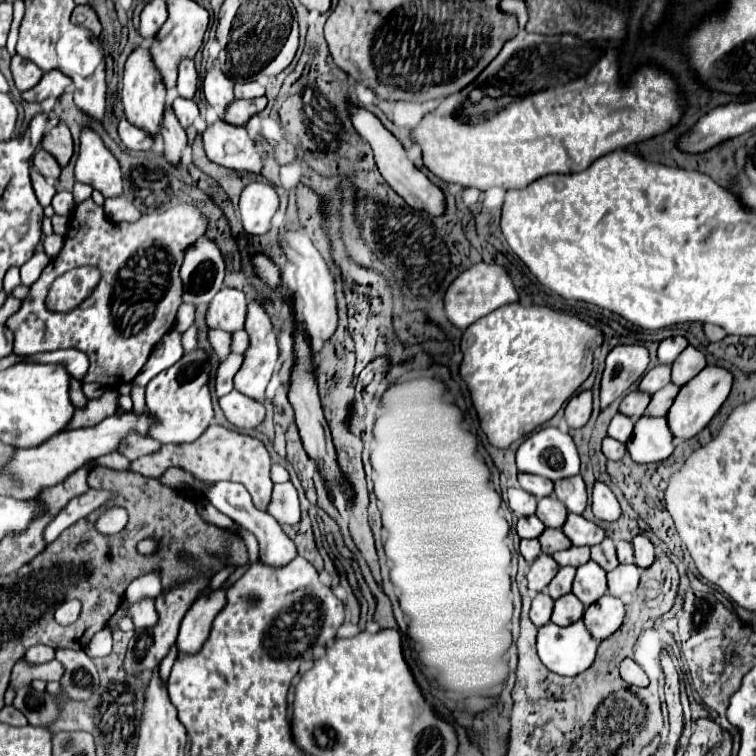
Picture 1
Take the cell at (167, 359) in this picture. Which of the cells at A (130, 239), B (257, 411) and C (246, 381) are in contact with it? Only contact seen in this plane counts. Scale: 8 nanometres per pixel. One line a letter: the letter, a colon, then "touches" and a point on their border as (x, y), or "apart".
A: touches (150, 354)
B: apart
C: apart

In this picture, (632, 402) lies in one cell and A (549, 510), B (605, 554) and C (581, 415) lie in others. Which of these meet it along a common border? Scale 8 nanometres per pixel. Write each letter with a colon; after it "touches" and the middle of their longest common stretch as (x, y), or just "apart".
A: apart
B: apart
C: apart

